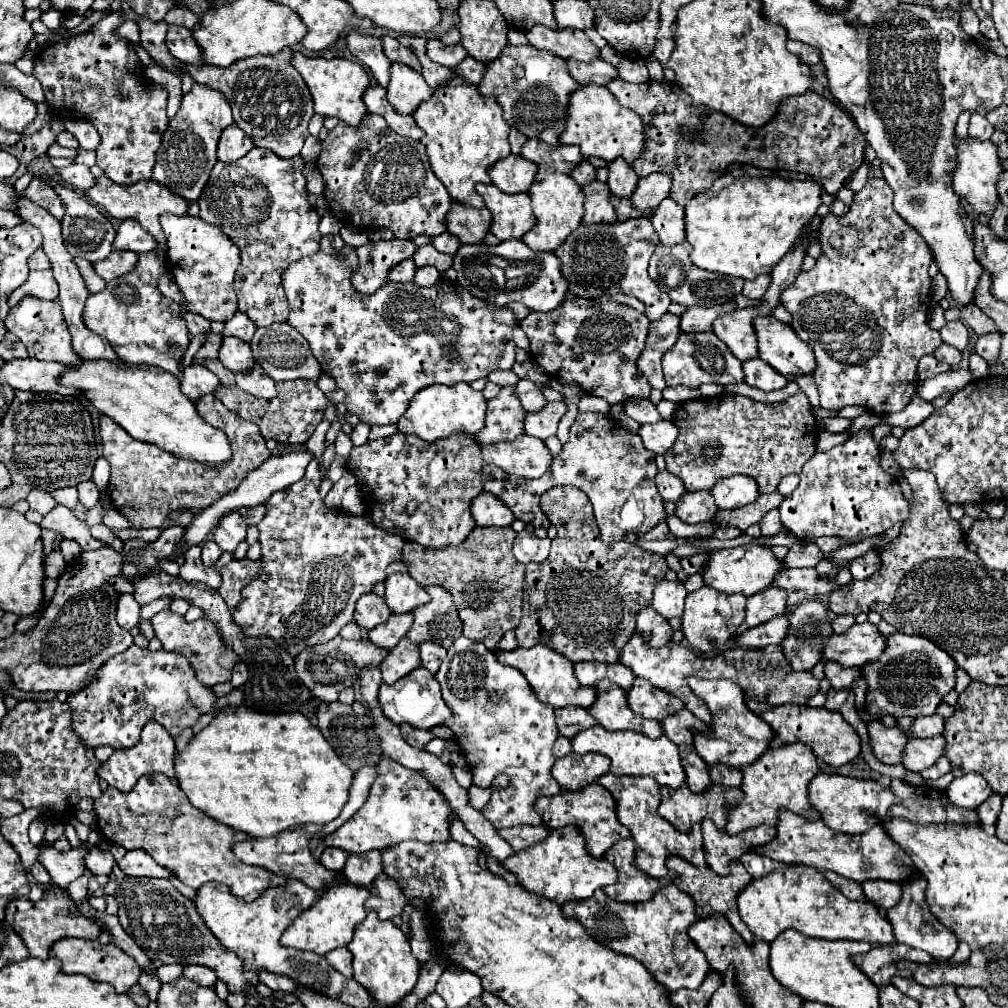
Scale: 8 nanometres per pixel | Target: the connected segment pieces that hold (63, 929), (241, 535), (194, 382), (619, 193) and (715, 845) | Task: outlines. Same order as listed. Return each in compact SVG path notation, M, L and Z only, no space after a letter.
M49 884L47 892L39 902L31 902L27 898L13 898L7 908L5 908L5 922L21 936L25 946L29 948L31 956L47 960L49 958L49 948L55 940L61 938L87 938L87 940L97 940L101 928L83 916L71 896L67 894L67 888L61 888L57 884Z
M239 512L225 514L217 526L213 528L213 540L219 544L221 550L233 552L241 540L245 540L247 524Z
M191 364L189 368L183 370L183 376L181 376L181 392L191 400L203 394L211 394L213 388L217 388L217 384L221 384L217 382L217 376L213 376L213 372L209 372L201 364Z
M617 158L609 162L609 190L617 198L629 198L633 194L633 188L637 186L639 176L633 172L631 164L627 164L623 158Z
M711 818L701 820L703 830L703 850L705 860L713 872L725 876L729 874L729 862L737 860L741 854L751 852L753 846L767 844L777 836L777 830L769 824L761 824L739 832L739 836L729 836L725 830L717 830Z

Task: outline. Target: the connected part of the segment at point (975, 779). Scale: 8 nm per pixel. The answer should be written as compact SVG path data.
M975 772L955 778L947 788L947 796L953 804L967 806L971 810L977 808L981 802L985 802L991 794L993 790L989 788L989 784L985 784L983 776Z

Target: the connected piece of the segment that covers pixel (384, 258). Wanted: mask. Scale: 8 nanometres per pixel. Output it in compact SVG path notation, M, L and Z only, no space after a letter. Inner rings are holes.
M377 240L357 248L359 268L353 274L353 286L363 294L373 294L381 284L387 282L389 266L399 264L415 254L417 246L413 240Z

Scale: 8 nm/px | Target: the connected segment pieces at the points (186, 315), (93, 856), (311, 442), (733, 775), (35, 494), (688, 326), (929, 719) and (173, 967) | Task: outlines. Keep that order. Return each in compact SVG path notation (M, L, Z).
M181 310L181 316L183 316L185 324L187 324L189 336L197 336L197 334L209 332L211 322L209 322L209 320L205 320L203 316L197 316L197 314L193 314L193 312L185 312L185 310Z
M89 850L89 854L85 856L85 866L87 870L91 870L93 874L103 874L103 876L109 876L113 872L113 866L115 866L115 858L113 854L105 854L105 850Z
M323 420L323 422L319 424L319 428L313 432L313 436L307 440L307 448L315 454L317 460L323 456L323 450L325 450L325 434L327 434L327 430L329 430L329 422Z
M711 764L709 766L711 780L725 786L741 786L741 772L727 764Z
M33 488L33 490L29 492L27 502L29 502L29 506L31 506L33 510L37 510L37 512L41 512L41 514L47 514L47 512L53 510L55 504L57 504L49 492L43 492L43 490L39 490L39 488Z
M729 300L721 306L689 306L683 314L681 314L681 330L683 332L707 332L711 330L711 324L717 316L731 312L737 308L734 300Z
M933 714L933 716L919 716L915 718L911 726L911 734L917 738L931 738L939 736L943 732L943 716Z
M163 964L157 968L157 978L161 982L171 982L171 980L177 980L181 976L181 968L183 966L177 966L177 964Z

